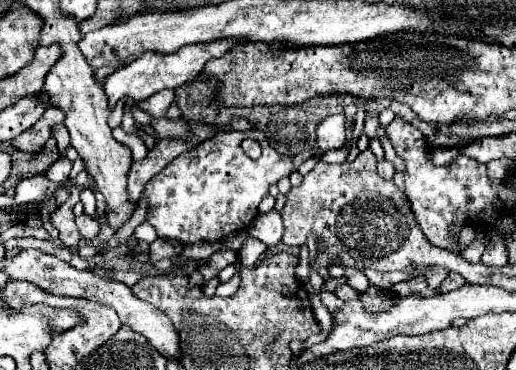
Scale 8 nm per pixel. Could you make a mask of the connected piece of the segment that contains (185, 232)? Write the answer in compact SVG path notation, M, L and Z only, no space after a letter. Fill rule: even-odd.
M249 130L249 132L231 132L231 134L217 134L209 142L201 142L195 150L183 152L177 160L169 162L157 176L145 186L145 200L147 200L147 214L145 220L157 230L159 238L167 240L179 240L183 244L195 244L195 242L219 242L225 236L243 230L251 218L257 216L257 206L261 198L267 194L269 186L273 182L279 182L281 178L289 176L293 172L293 156L279 154L271 144L269 138L261 130ZM245 138L255 138L261 142L263 154L259 160L251 160L243 148L241 142Z

